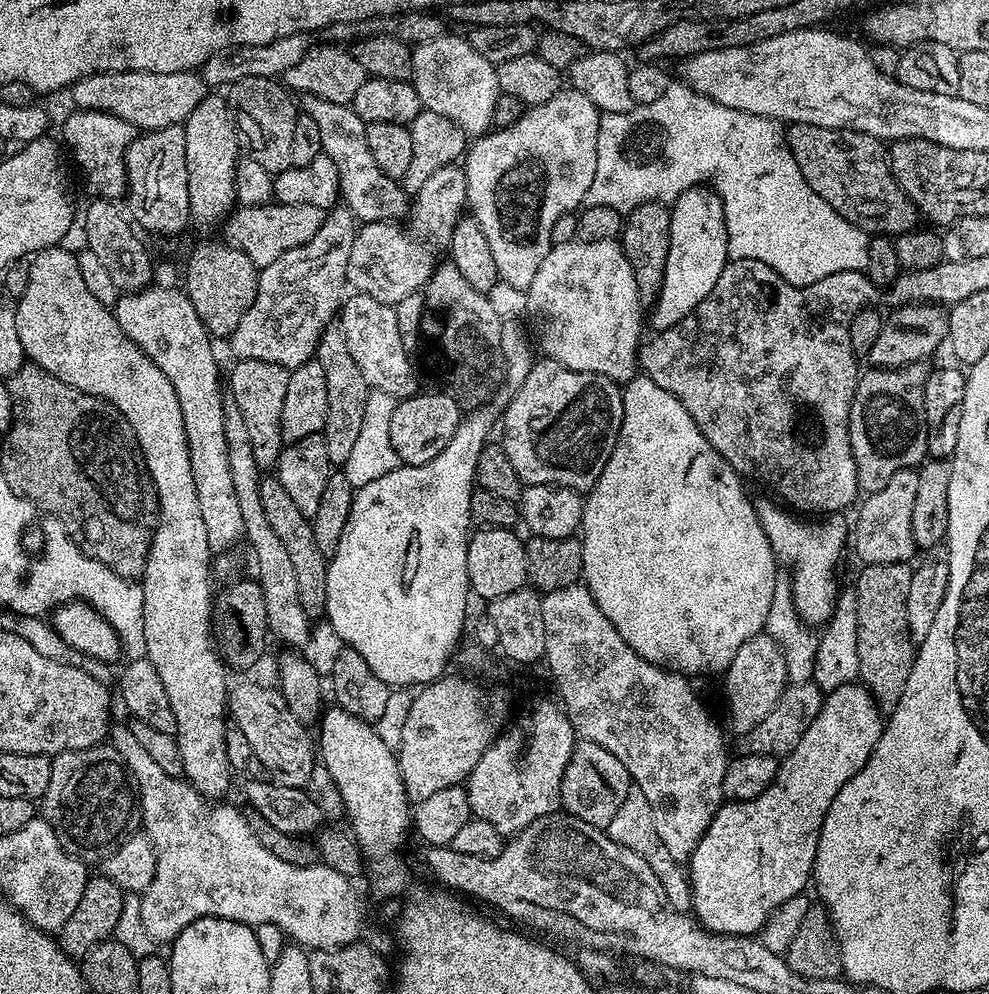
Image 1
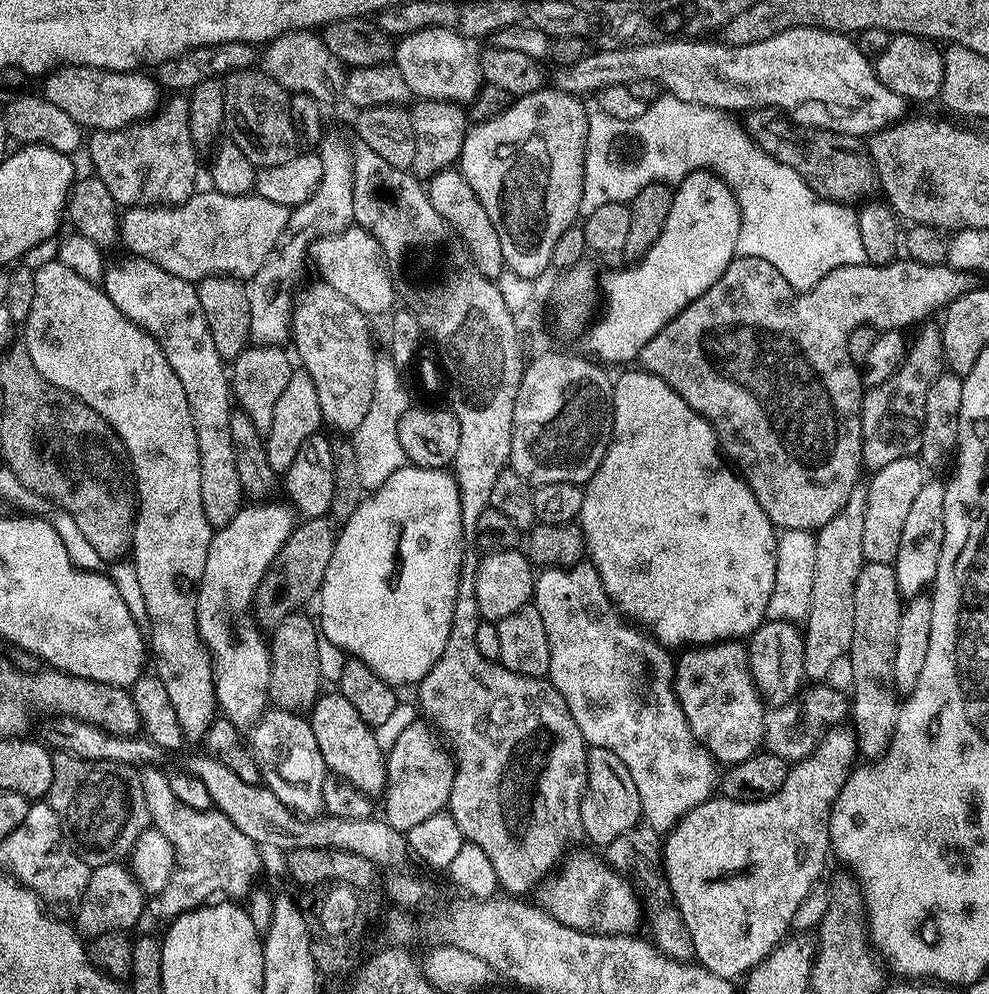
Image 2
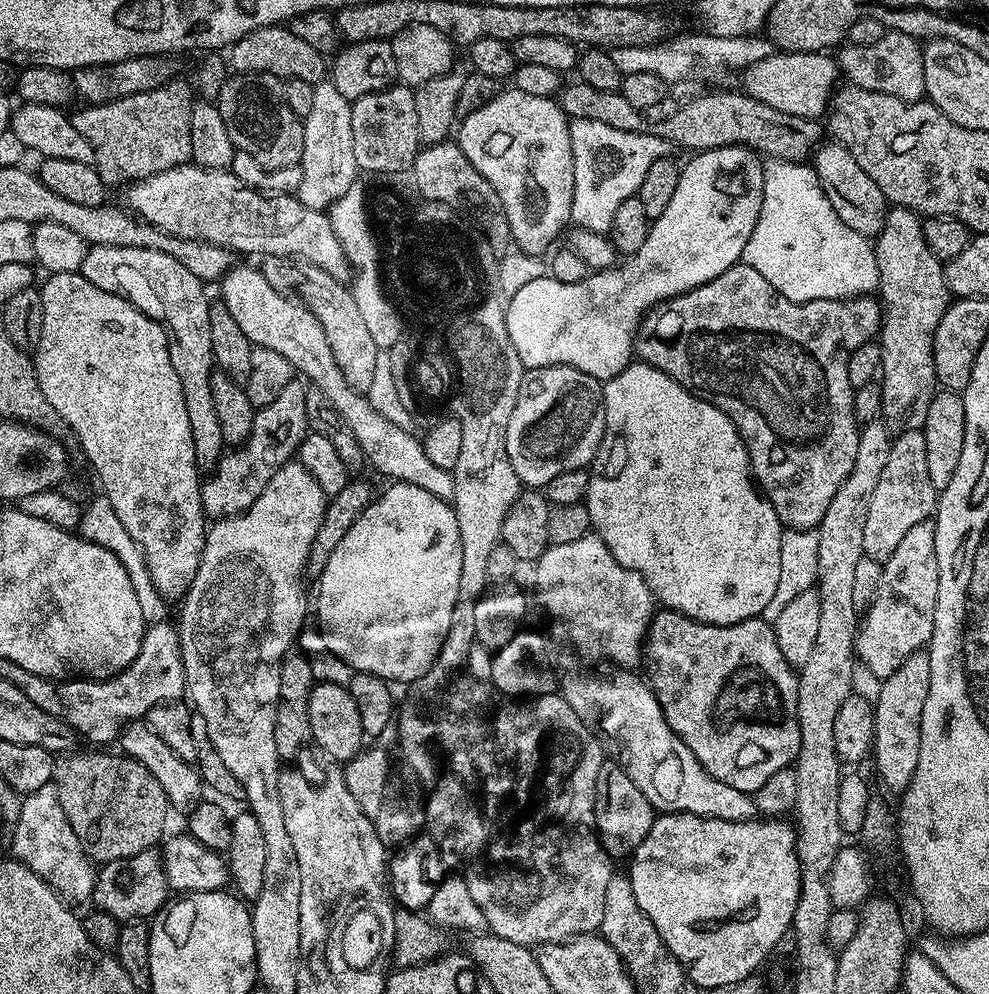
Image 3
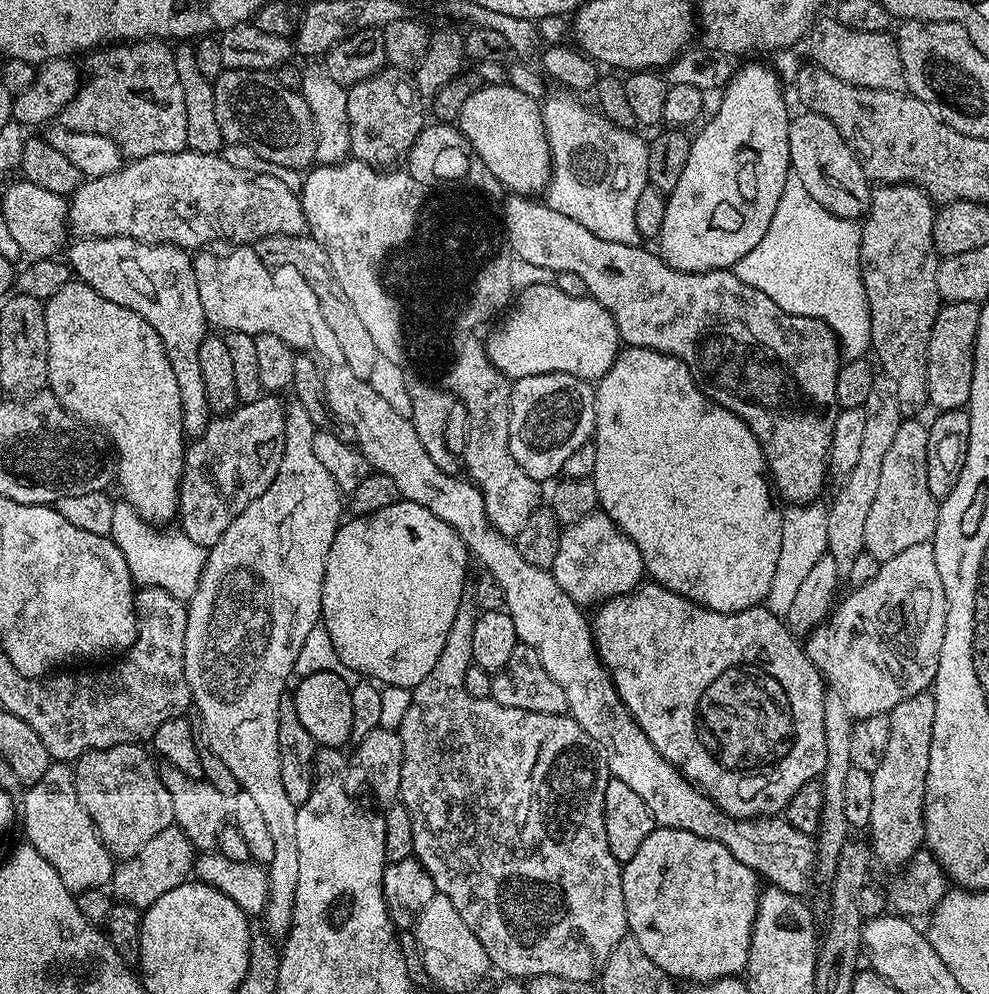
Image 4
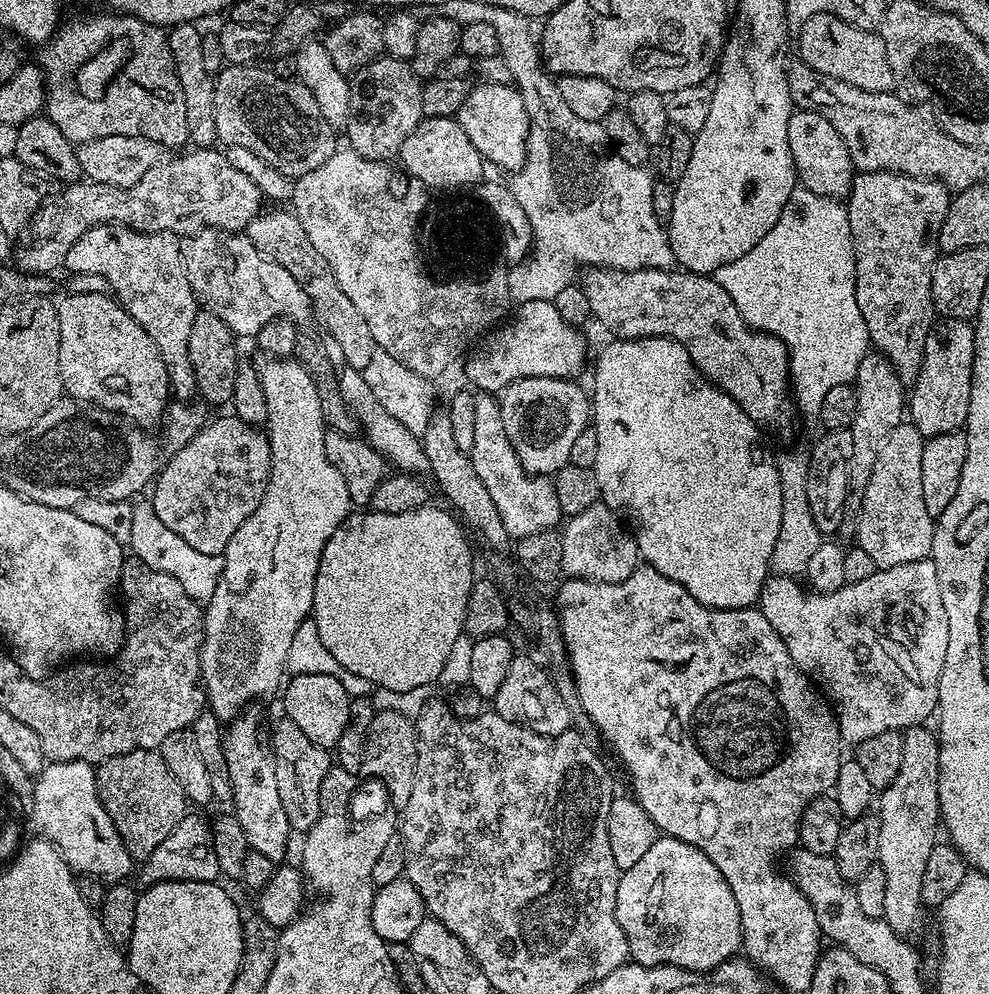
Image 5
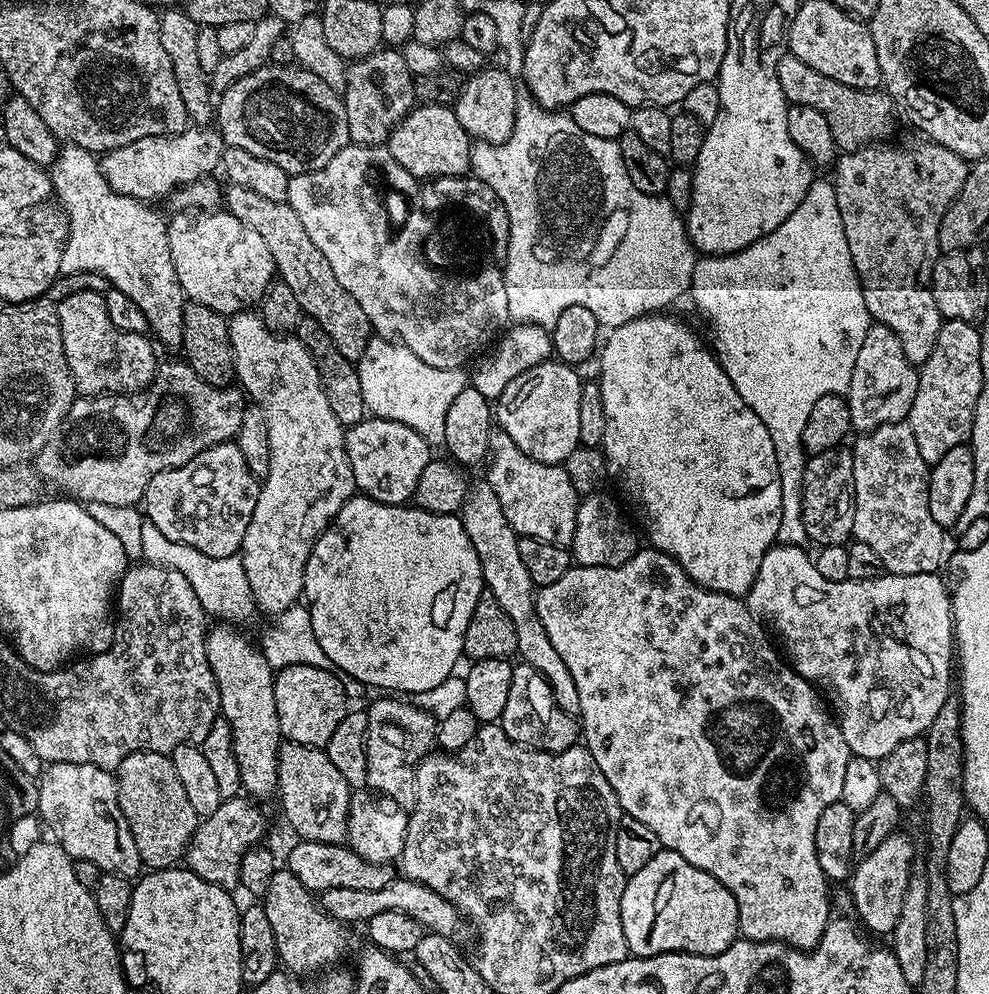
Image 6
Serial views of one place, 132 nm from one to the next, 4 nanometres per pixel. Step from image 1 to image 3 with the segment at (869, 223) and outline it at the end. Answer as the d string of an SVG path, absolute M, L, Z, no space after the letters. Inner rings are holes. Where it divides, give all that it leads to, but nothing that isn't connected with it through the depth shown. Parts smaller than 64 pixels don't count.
M743 90L708 92L705 96L694 97L693 100L685 99L674 118L666 118L654 125L656 135L667 140L669 145L692 148L693 153L739 144L742 148L751 148L764 158L797 162L807 161L810 149L821 143L820 128L822 132L819 119L807 120L804 116L782 114L782 110L766 106L766 102L749 96Z

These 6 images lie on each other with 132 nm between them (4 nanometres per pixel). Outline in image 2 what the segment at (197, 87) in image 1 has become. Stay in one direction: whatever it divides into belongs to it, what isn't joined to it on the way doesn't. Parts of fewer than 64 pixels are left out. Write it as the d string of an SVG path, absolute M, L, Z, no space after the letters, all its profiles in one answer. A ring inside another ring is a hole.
M63 65L47 73L42 83L44 99L65 111L81 128L91 131L112 131L139 123L151 116L160 102L155 79L138 70L118 72Z

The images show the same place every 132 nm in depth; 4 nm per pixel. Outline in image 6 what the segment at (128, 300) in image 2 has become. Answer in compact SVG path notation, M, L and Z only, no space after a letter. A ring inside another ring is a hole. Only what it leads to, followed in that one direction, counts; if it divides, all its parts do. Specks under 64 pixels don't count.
M61 147L60 155L50 166L50 175L55 199L68 215L68 241L62 250L60 272L68 275L78 271L96 271L104 275L111 287L126 294L142 310L151 335L157 341L160 339L168 348L183 349L186 297L178 282L178 274L174 274L174 258L170 258L168 220L160 217L151 203L115 192L102 174L100 160L84 148Z

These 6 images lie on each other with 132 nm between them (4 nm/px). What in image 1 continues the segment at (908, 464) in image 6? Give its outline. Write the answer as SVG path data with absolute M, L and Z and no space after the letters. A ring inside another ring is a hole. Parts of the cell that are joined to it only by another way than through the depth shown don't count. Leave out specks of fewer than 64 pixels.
M907 468L882 490L869 492L863 497L859 505L860 513L856 516L856 528L854 524L854 544L856 540L856 552L864 559L865 565L869 564L902 564L911 561L912 555L918 552L914 538L912 537L912 519L914 518L914 498L918 495L918 471Z

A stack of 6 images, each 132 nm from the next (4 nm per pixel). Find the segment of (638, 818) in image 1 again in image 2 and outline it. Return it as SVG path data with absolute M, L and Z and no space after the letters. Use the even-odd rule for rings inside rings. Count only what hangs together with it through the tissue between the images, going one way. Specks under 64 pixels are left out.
M637 826L626 830L626 834L618 834L614 842L606 846L606 860L615 871L631 878L637 885L645 888L642 892L642 912L648 918L648 932L650 943L660 953L670 960L676 960L679 964L687 964L695 957L696 951L692 945L690 934L682 922L680 912L672 900L672 891L668 888L668 882L662 871L662 836L653 828Z

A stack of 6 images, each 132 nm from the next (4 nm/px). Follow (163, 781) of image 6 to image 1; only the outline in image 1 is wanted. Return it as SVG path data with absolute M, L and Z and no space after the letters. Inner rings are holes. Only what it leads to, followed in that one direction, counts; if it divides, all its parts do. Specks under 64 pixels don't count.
M97 746L86 750L70 750L59 752L51 757L50 786L46 786L46 794L42 797L42 816L58 834L62 846L71 856L77 856L85 862L103 861L119 844L137 835L141 827L140 792L132 778L128 767L116 749L111 746Z

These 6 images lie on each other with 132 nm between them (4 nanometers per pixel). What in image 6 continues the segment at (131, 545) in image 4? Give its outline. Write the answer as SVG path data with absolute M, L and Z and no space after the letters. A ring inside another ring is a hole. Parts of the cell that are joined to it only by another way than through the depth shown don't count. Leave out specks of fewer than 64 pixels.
M145 522L142 526L142 557L149 564L178 570L178 574L182 574L182 578L194 586L194 594L198 594L198 602L202 602L209 617L220 616L216 618L224 622L240 622L236 620L248 620L252 615L257 615L256 600L252 597L244 561L239 555L210 558L210 554L202 554L202 550L194 550L194 546L170 542L170 538L166 538L158 526Z

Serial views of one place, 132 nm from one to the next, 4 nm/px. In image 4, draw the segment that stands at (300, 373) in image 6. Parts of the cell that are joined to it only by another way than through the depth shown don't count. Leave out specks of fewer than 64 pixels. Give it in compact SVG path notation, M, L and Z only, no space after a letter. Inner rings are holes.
M297 402L289 403L285 407L284 413L286 414L286 442L282 450L282 466L278 466L278 474L274 474L274 482L270 482L268 489L254 502L250 502L250 506L246 506L246 510L242 510L242 514L238 514L238 518L234 518L234 522L230 522L226 534L222 534L222 538L218 538L216 545L208 549L208 561L200 575L200 585L198 590L194 590L192 599L186 604L188 621L186 622L186 654L184 655L186 682L190 686L195 711L200 713L204 723L202 736L203 739L204 736L208 739L207 751L218 754L218 758L222 758L222 762L226 762L226 767L232 771L234 778L238 778L240 791L248 792L250 798L254 798L254 803L262 810L266 826L269 827L270 835L274 841L274 858L266 865L270 894L262 917L262 923L268 927L265 928L267 935L273 938L287 937L289 930L291 930L294 902L298 890L298 814L296 813L298 806L294 802L290 802L286 789L282 786L282 762L278 750L280 702L285 699L284 687L287 686L288 679L293 679L298 662L298 650L302 650L302 642L306 642L306 634L310 634L310 630L314 630L314 626L321 623L322 586L326 574L326 558L330 554L330 546L334 542L336 532L340 529L342 517L345 515L343 512L346 512L346 500L340 491L338 482L334 482L334 478L330 478L330 473L323 468L322 462L318 462L318 458L314 455L314 434L318 429L314 422L310 422L310 414L306 414L306 410L302 410L302 406Z

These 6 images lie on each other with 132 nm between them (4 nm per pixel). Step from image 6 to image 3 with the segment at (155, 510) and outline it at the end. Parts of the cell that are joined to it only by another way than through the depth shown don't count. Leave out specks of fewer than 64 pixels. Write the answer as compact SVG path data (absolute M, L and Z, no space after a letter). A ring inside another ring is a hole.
M293 378L286 382L282 394L278 394L270 406L256 409L256 417L244 443L225 451L216 467L211 469L209 476L212 477L209 480L207 477L200 485L205 517L218 521L244 512L258 498L258 494L266 490L266 482L274 478L277 470L297 455L300 444L310 431L306 418L307 393L305 381Z

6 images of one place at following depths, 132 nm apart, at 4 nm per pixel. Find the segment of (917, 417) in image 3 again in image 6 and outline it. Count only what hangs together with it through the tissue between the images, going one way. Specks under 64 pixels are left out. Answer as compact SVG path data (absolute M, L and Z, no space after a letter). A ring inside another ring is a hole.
M873 142L845 151L835 161L834 183L846 242L850 246L850 258L854 262L854 270L860 275L860 289L866 298L869 317L877 324L890 326L890 330L898 334L898 342L902 342L902 354L906 354L911 364L919 366L930 358L942 323L934 294L928 285L936 259L942 251L938 230L946 210L966 182L970 164L941 144L923 142L917 148L895 148L888 143L892 142Z

